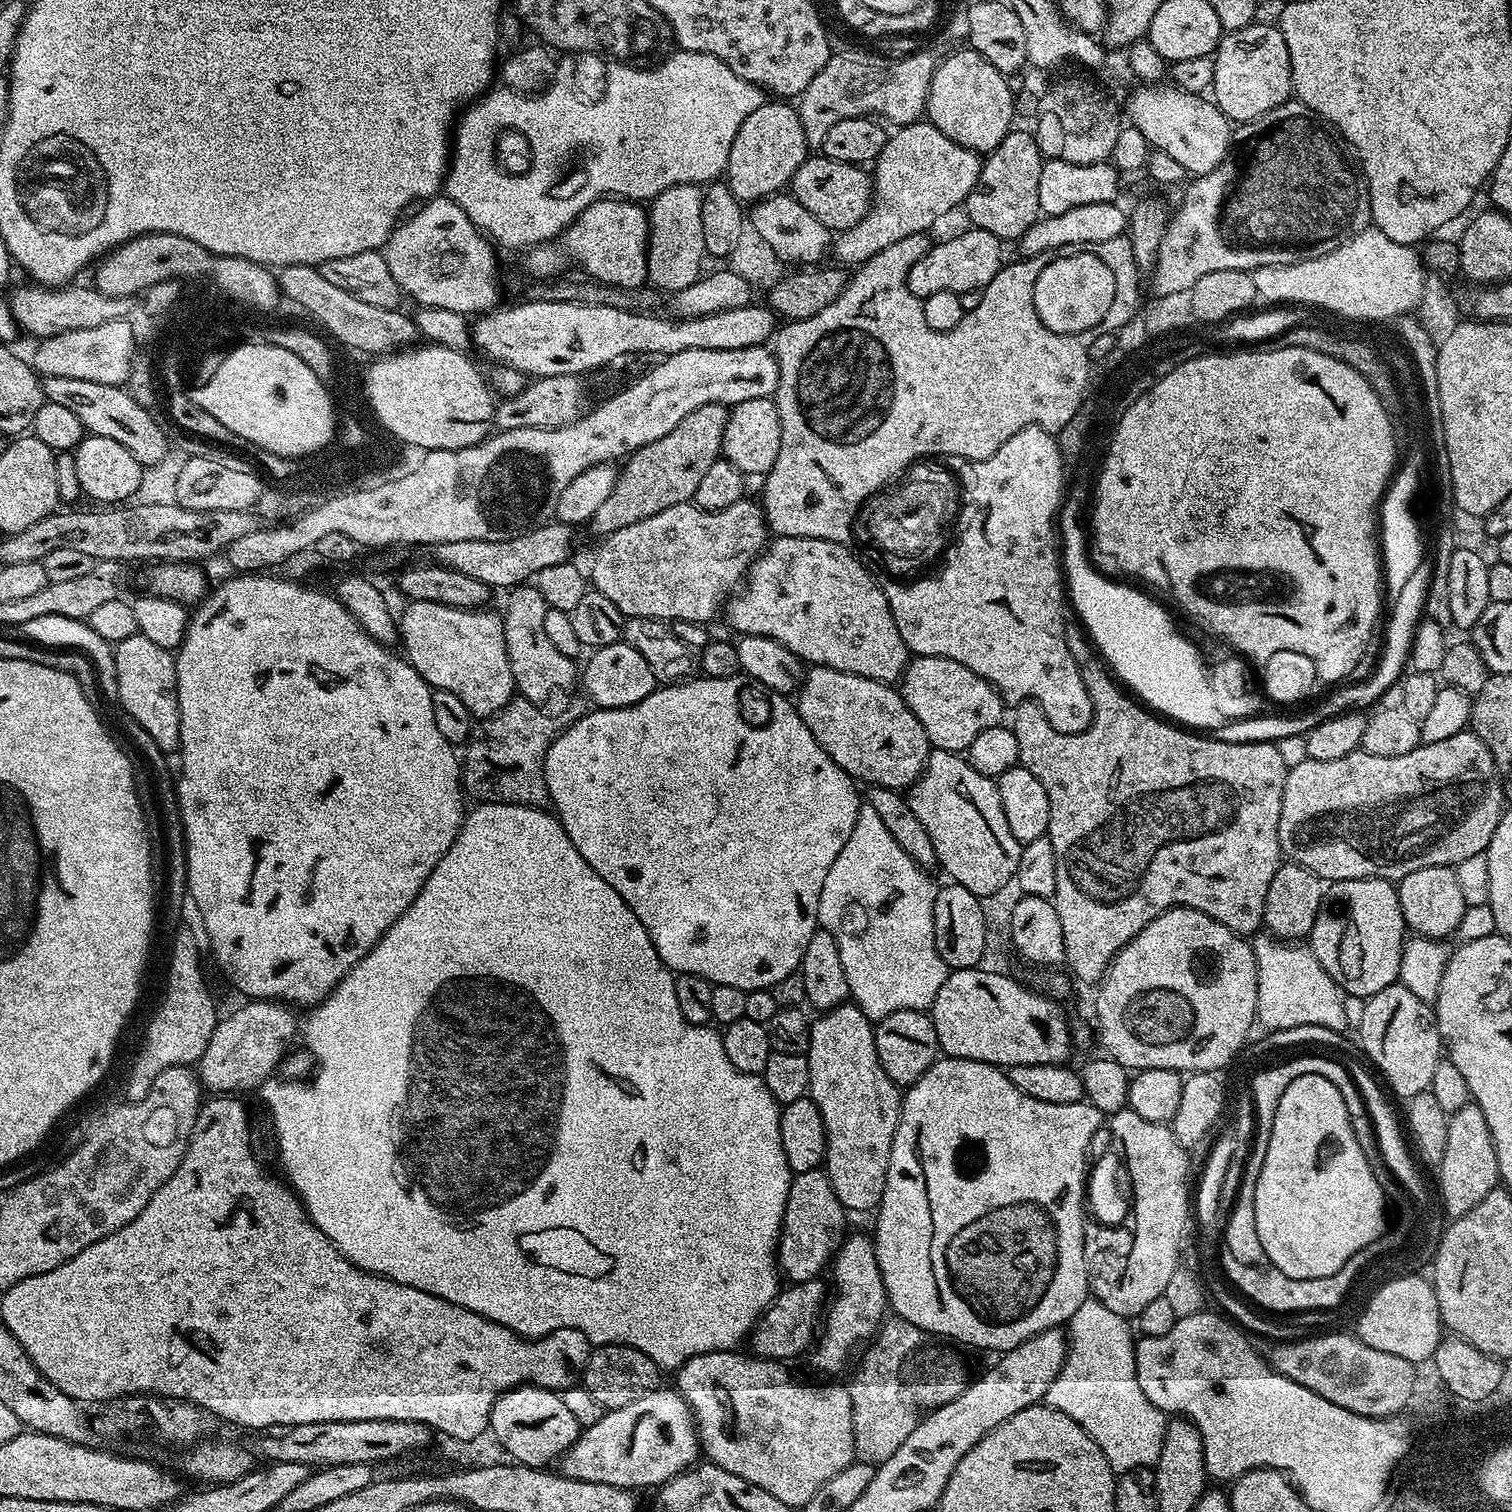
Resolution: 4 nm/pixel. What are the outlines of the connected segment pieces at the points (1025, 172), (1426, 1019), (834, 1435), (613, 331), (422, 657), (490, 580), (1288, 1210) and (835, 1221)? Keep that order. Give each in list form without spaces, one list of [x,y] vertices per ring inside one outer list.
[[[1010,130],[994,151],[987,153],[980,165],[980,177],[970,190],[966,201],[968,224],[974,228],[990,230],[1001,242],[1019,241],[1042,216],[1038,202],[1038,178],[1046,159],[1040,152],[1039,142],[1031,131]]]
[[[1399,982],[1385,983],[1384,988],[1378,990],[1378,994],[1367,997],[1363,1004],[1364,1009],[1360,1012],[1360,1044],[1364,1047],[1365,1054],[1376,1063],[1375,1071],[1388,1079],[1389,1086],[1401,1098],[1429,1091],[1434,1078],[1434,1066],[1438,1066],[1442,1059],[1442,1041],[1433,1005],[1418,998],[1418,994],[1410,994],[1410,990],[1406,990],[1406,986]]]
[[[739,1351],[707,1352],[690,1358],[675,1369],[675,1391],[683,1396],[696,1421],[700,1451],[711,1463],[746,1482],[774,1494],[789,1510],[800,1510],[822,1482],[830,1482],[838,1470],[846,1470],[856,1460],[854,1422],[850,1394],[842,1383],[825,1388],[796,1384],[783,1363],[766,1360],[755,1354],[739,1356]]]
[[[525,299],[523,302],[510,302],[503,306],[497,306],[491,312],[486,312],[475,317],[474,323],[470,328],[470,340],[473,345],[476,344],[488,356],[496,359],[497,365],[513,368],[519,372],[523,372],[525,377],[539,378],[542,376],[580,376],[584,372],[592,372],[595,368],[600,368],[603,364],[612,364],[615,360],[620,360],[623,356],[628,356],[631,352],[653,352],[656,358],[663,358],[670,354],[678,354],[678,350],[738,350],[739,348],[759,348],[767,345],[773,339],[774,333],[778,328],[778,317],[775,312],[763,303],[753,302],[742,306],[738,310],[722,310],[718,314],[706,314],[695,318],[671,318],[672,320],[663,320],[657,314],[649,314],[647,311],[628,311],[626,309],[615,309],[613,306],[604,305],[584,305],[568,302],[540,302]]]
[[[413,600],[405,605],[404,613],[399,613],[398,616],[398,640],[401,645],[404,643],[402,652],[410,668],[418,670],[429,688],[437,692],[455,694],[461,700],[462,706],[466,706],[466,710],[470,710],[476,718],[492,716],[513,699],[510,658],[506,654],[504,622],[499,611],[469,610],[421,600]]]
[[[541,522],[534,528],[498,542],[486,542],[478,538],[466,538],[466,542],[442,542],[427,545],[427,559],[442,568],[449,568],[458,574],[466,574],[482,582],[489,590],[504,588],[511,590],[527,584],[546,566],[569,563],[572,552],[573,525],[559,522]]]
[[[1302,1074],[1298,1078],[1294,1078],[1286,1086],[1286,1090],[1282,1090],[1282,1098],[1278,1098],[1278,1110],[1274,1110],[1274,1118],[1268,1130],[1268,1137],[1270,1138],[1270,1146],[1266,1146],[1266,1162],[1262,1162],[1262,1174],[1258,1174],[1258,1182],[1254,1186],[1254,1215],[1256,1215],[1258,1221],[1258,1239],[1262,1241],[1265,1261],[1271,1267],[1276,1268],[1279,1272],[1286,1274],[1290,1278],[1326,1278],[1330,1274],[1334,1274],[1334,1270],[1340,1270],[1352,1254],[1374,1242],[1386,1231],[1386,1224],[1384,1224],[1384,1205],[1386,1205],[1386,1199],[1382,1187],[1378,1186],[1378,1182],[1370,1170],[1370,1162],[1366,1162],[1366,1154],[1362,1154],[1362,1146],[1358,1146],[1358,1138],[1354,1138],[1354,1130],[1350,1126],[1350,1114],[1346,1110],[1346,1102],[1342,1102],[1342,1094],[1338,1090],[1338,1086],[1334,1086],[1334,1082],[1330,1082],[1326,1076],[1319,1076],[1318,1074]]]
[[[815,1168],[793,1175],[780,1227],[780,1242],[776,1245],[776,1263],[785,1281],[801,1284],[817,1279],[820,1271],[831,1265],[846,1239],[844,1216],[846,1209],[838,1202],[838,1194],[834,1194],[830,1186],[827,1171]]]

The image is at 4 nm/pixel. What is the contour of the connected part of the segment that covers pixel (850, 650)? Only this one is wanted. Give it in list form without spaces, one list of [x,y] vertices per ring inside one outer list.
[[[776,536],[752,561],[742,587],[723,605],[723,615],[728,615],[728,624],[736,634],[773,639],[805,665],[832,667],[895,685],[910,663],[908,647],[898,634],[898,626],[894,626],[894,614],[890,614],[883,587],[848,551],[845,545],[829,540]]]

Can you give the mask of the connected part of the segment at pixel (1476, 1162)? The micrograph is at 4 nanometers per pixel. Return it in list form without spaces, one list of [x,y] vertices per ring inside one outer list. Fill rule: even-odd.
[[[1470,1102],[1462,1106],[1462,1110],[1451,1113],[1446,1130],[1446,1154],[1442,1154],[1442,1162],[1438,1165],[1440,1172],[1440,1200],[1443,1211],[1455,1218],[1466,1214],[1466,1210],[1474,1210],[1490,1190],[1500,1184],[1498,1170],[1498,1154],[1494,1150],[1494,1138],[1490,1134],[1490,1126],[1486,1126],[1486,1114]]]

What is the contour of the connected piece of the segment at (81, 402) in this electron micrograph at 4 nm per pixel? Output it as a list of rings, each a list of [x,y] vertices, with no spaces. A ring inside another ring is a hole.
[[[45,376],[42,380],[45,401],[61,405],[75,413],[84,427],[85,433],[114,438],[114,442],[122,442],[130,454],[142,466],[161,462],[170,451],[168,440],[155,420],[153,413],[144,409],[135,401],[127,387],[102,382],[86,382],[82,378],[66,378],[65,376]]]

